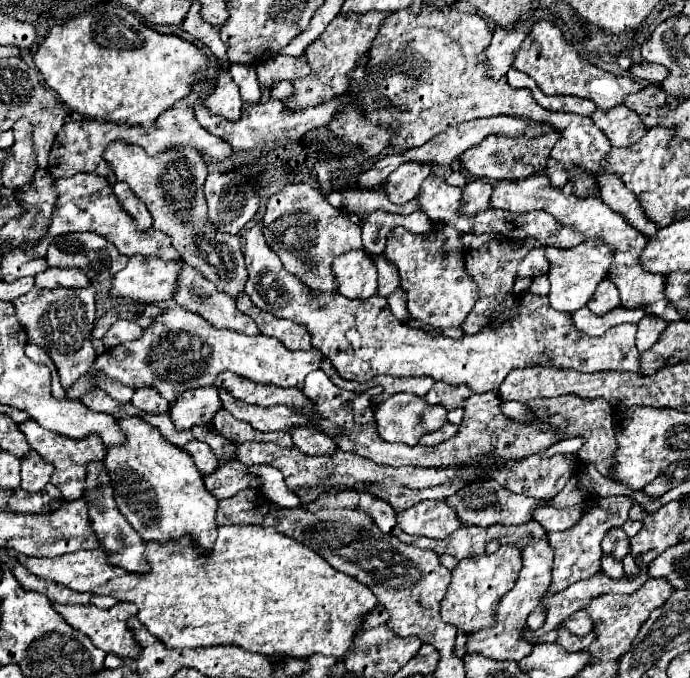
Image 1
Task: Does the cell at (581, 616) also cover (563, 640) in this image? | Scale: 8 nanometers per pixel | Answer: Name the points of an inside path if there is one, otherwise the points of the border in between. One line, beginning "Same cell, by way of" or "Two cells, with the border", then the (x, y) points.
Two cells, with the border (564, 627), (568, 628), (572, 633), (574, 633), (574, 635), (586, 636), (592, 633)

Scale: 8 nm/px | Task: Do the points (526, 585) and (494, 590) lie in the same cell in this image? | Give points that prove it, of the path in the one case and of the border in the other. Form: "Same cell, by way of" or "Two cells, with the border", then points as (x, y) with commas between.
Two cells, with the border (467, 636), (471, 636), (476, 629), (485, 629), (495, 623), (495, 608), (498, 606), (499, 600), (514, 587), (522, 570), (521, 550)

